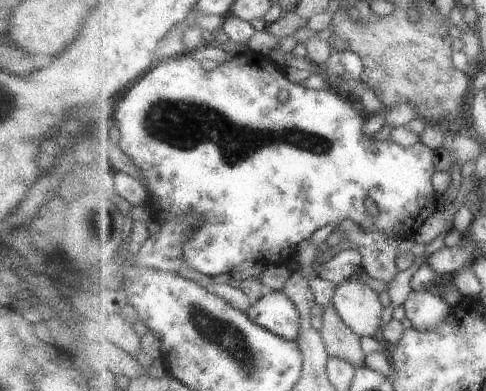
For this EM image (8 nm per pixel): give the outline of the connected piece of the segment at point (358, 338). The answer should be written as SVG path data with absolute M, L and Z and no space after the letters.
M330 303L323 312L324 341L327 345L329 356L337 356L342 360L348 360L356 368L367 366L366 352L362 348L362 336L354 332L338 314L334 304Z

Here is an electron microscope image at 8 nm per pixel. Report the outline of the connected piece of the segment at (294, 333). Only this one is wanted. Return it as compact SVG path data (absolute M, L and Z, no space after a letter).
M282 290L268 293L250 308L249 318L280 338L297 340L303 332L302 310Z

